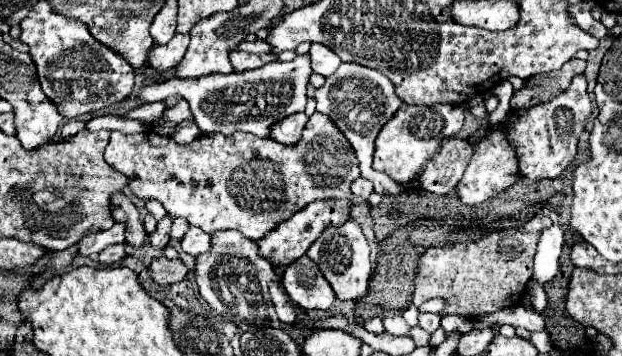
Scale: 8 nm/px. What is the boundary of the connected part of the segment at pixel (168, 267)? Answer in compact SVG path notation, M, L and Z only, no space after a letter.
M156 257L150 263L150 275L158 285L172 285L172 283L180 283L186 273L188 267L182 261L172 261L166 257Z

